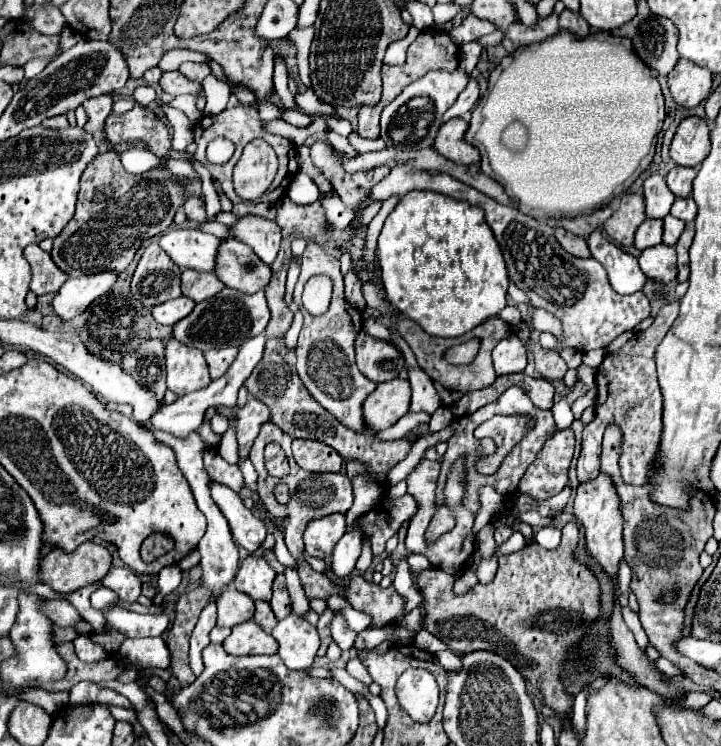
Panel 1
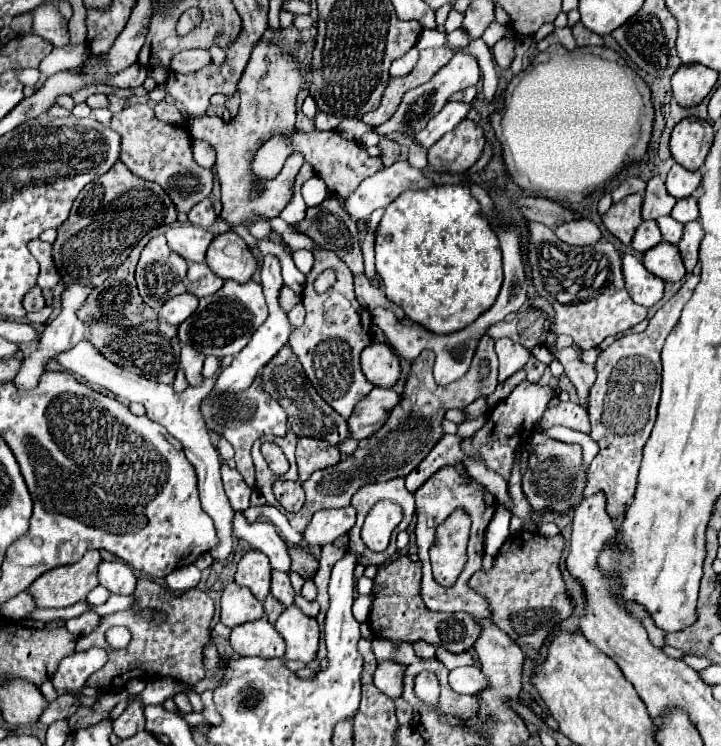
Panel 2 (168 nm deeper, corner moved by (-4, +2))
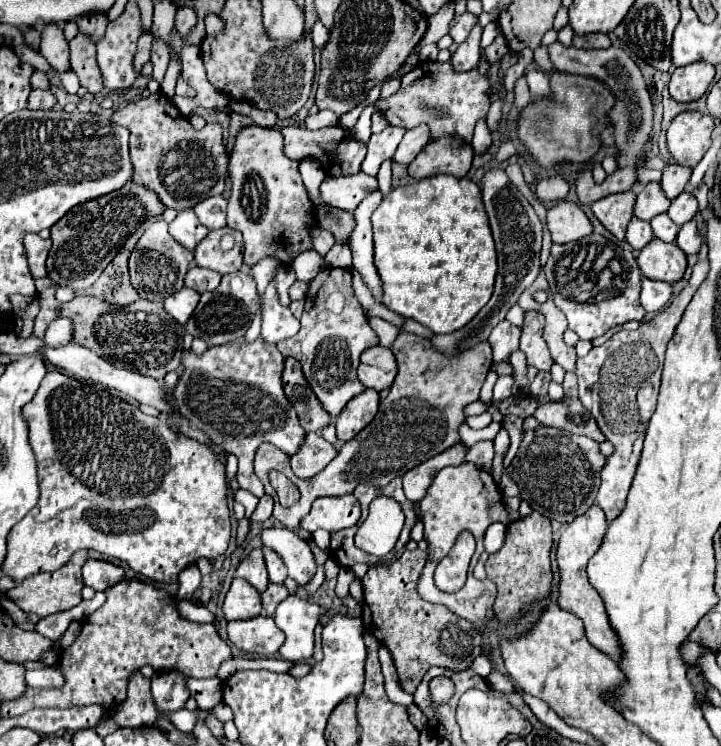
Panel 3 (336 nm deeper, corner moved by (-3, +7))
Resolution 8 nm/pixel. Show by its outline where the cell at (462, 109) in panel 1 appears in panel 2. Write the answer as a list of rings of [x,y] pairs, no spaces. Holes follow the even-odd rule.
[[[448,102],[448,106],[444,106],[444,110],[440,114],[436,114],[420,134],[414,136],[414,140],[420,142],[424,148],[430,148],[446,132],[454,130],[456,124],[466,118],[470,108],[472,108],[470,102]]]

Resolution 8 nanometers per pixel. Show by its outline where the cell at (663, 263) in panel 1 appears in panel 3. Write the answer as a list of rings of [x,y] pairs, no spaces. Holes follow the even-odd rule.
[[[653,239],[647,247],[643,247],[637,263],[647,279],[671,285],[681,281],[687,269],[685,253],[675,243],[663,243],[659,239]]]

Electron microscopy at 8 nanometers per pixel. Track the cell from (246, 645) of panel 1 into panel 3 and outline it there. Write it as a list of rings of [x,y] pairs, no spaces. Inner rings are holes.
[[[257,615],[253,619],[227,623],[227,637],[237,649],[255,653],[259,657],[271,657],[285,641],[283,631],[269,615]]]

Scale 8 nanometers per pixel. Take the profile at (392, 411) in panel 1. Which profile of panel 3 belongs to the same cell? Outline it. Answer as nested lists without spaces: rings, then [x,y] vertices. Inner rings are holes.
[[[365,389],[359,397],[353,397],[345,409],[337,417],[337,439],[349,441],[353,439],[363,427],[367,427],[379,407],[379,393],[373,389]]]

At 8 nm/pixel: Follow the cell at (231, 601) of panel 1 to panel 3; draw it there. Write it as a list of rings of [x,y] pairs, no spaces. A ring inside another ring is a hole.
[[[233,579],[231,589],[223,601],[223,613],[227,621],[251,619],[261,613],[261,595],[243,579]]]

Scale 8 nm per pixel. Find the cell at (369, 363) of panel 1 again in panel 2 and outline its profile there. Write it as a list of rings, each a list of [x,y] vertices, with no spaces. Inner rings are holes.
[[[372,340],[360,356],[364,376],[382,388],[392,388],[400,378],[400,360],[386,342]]]

